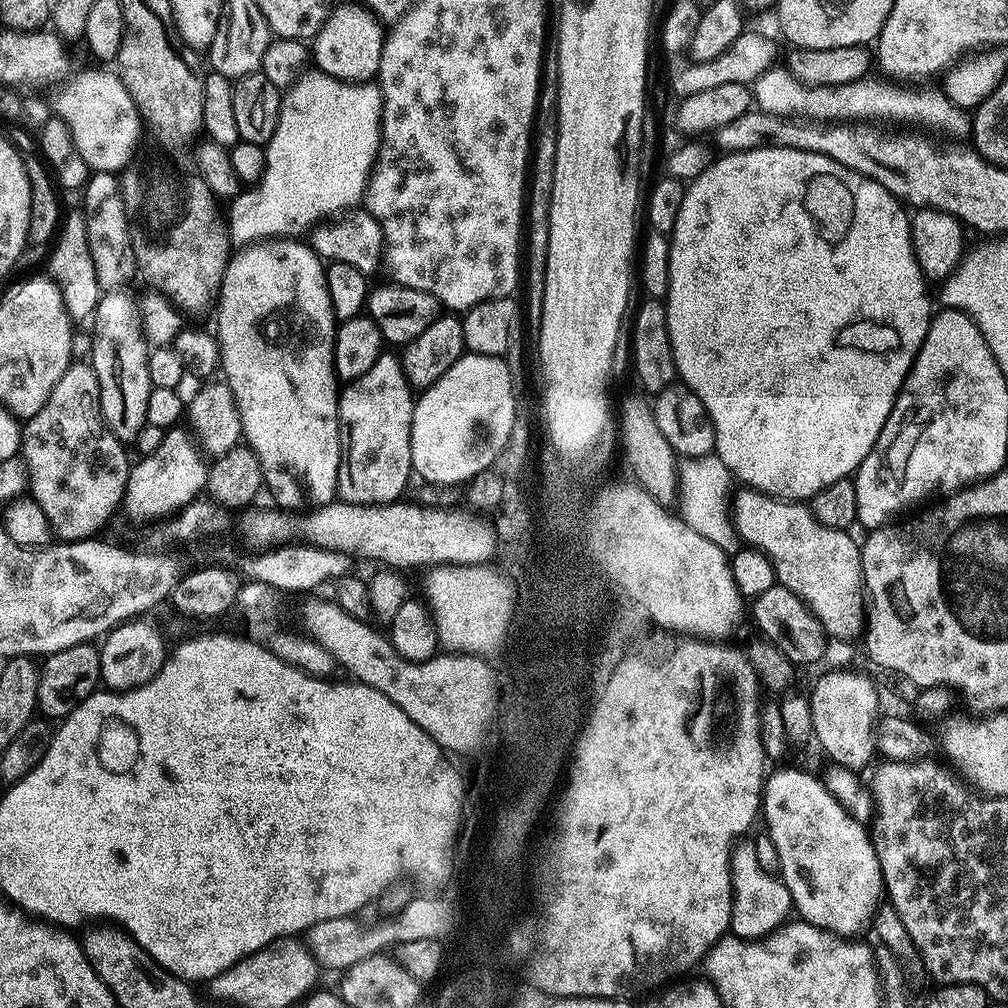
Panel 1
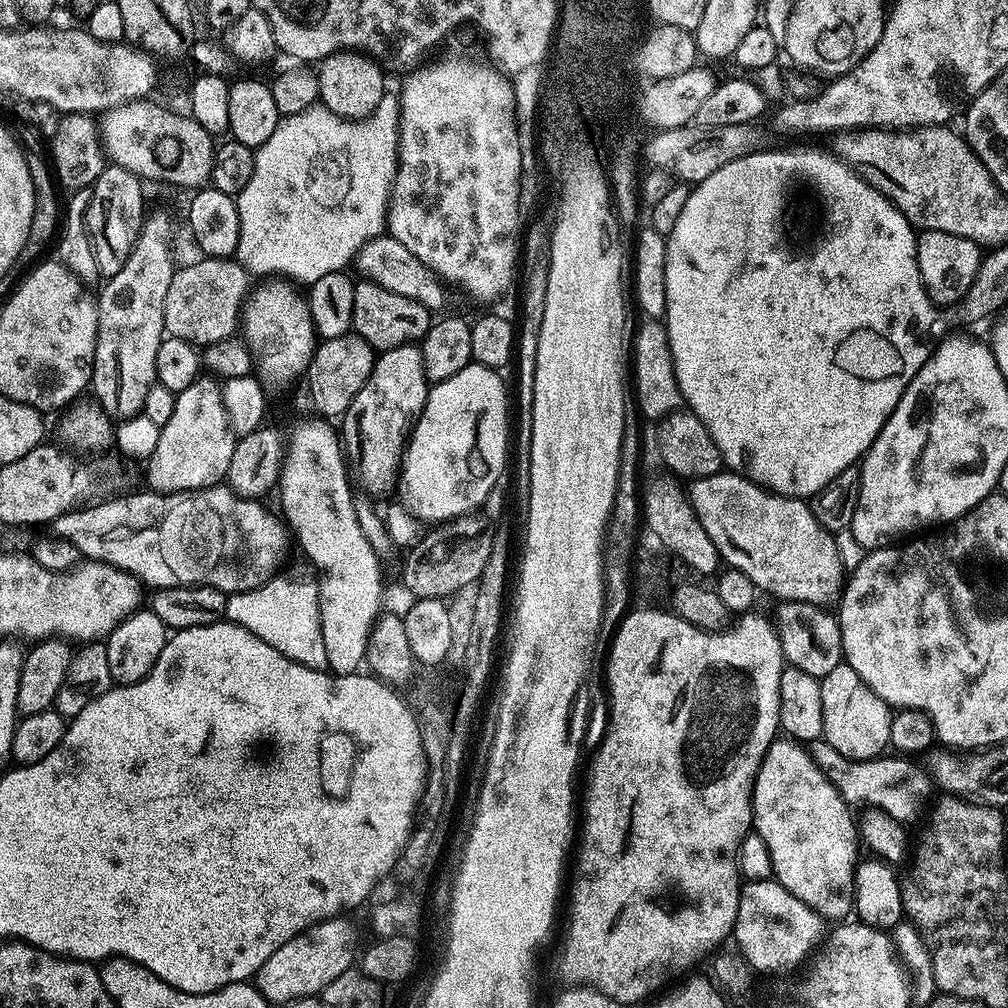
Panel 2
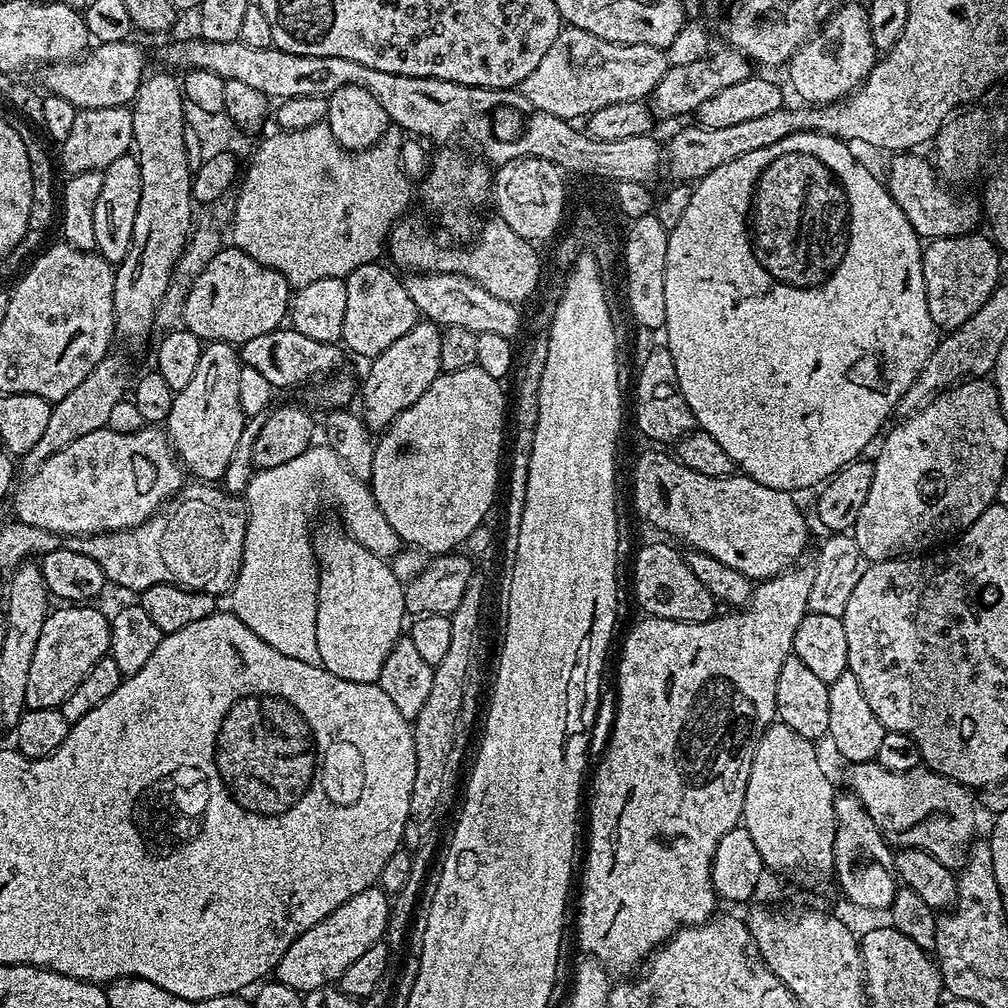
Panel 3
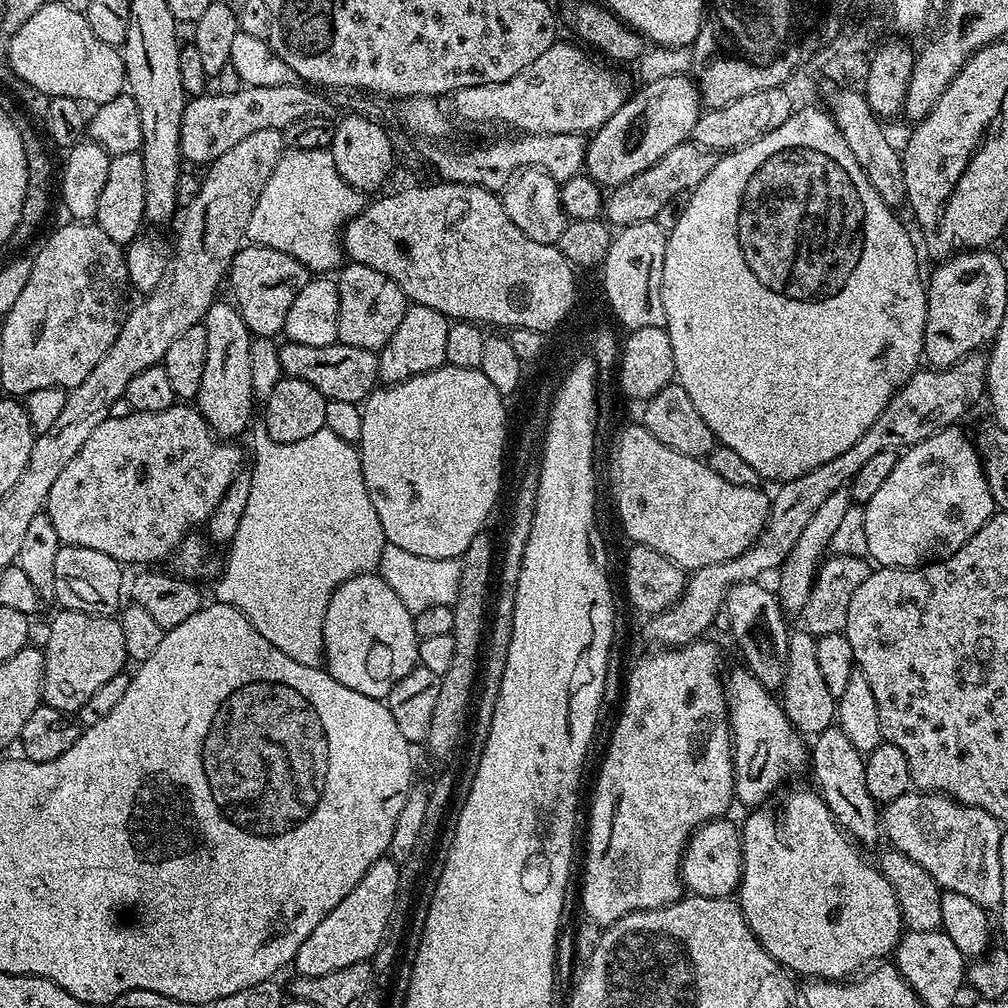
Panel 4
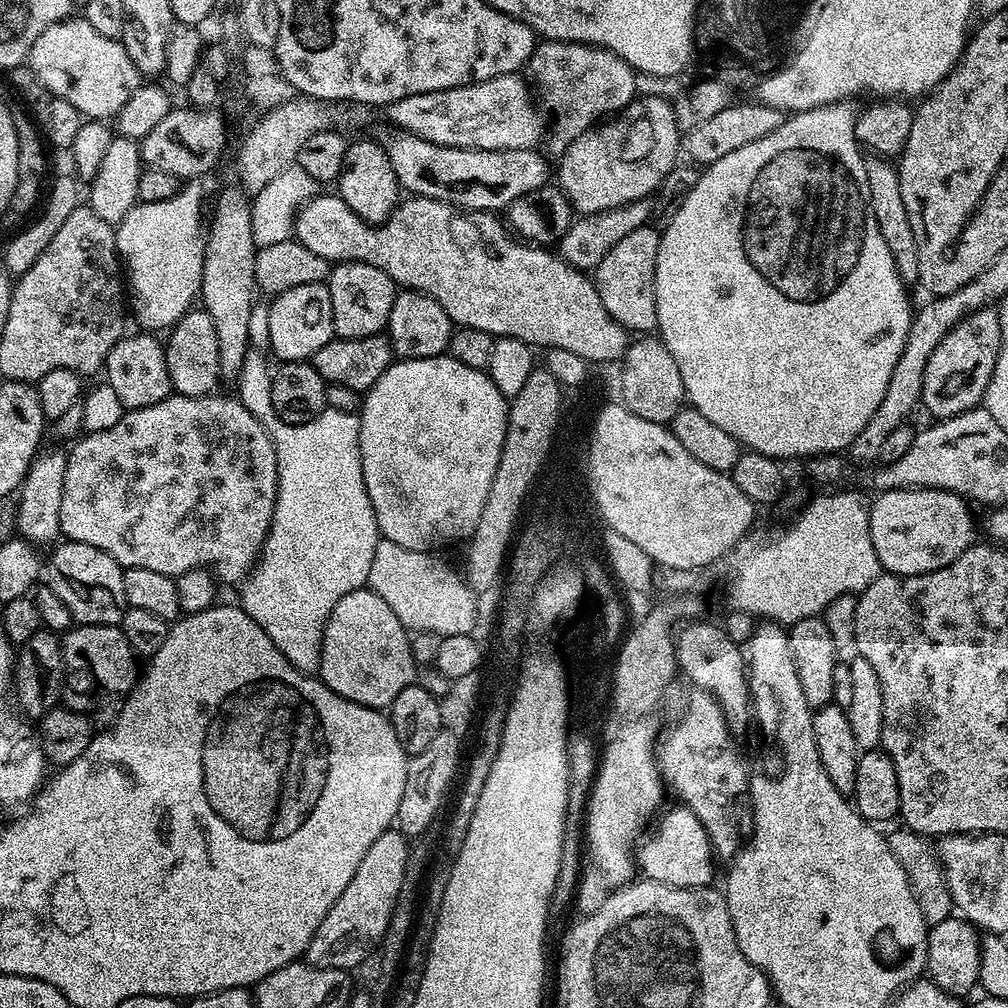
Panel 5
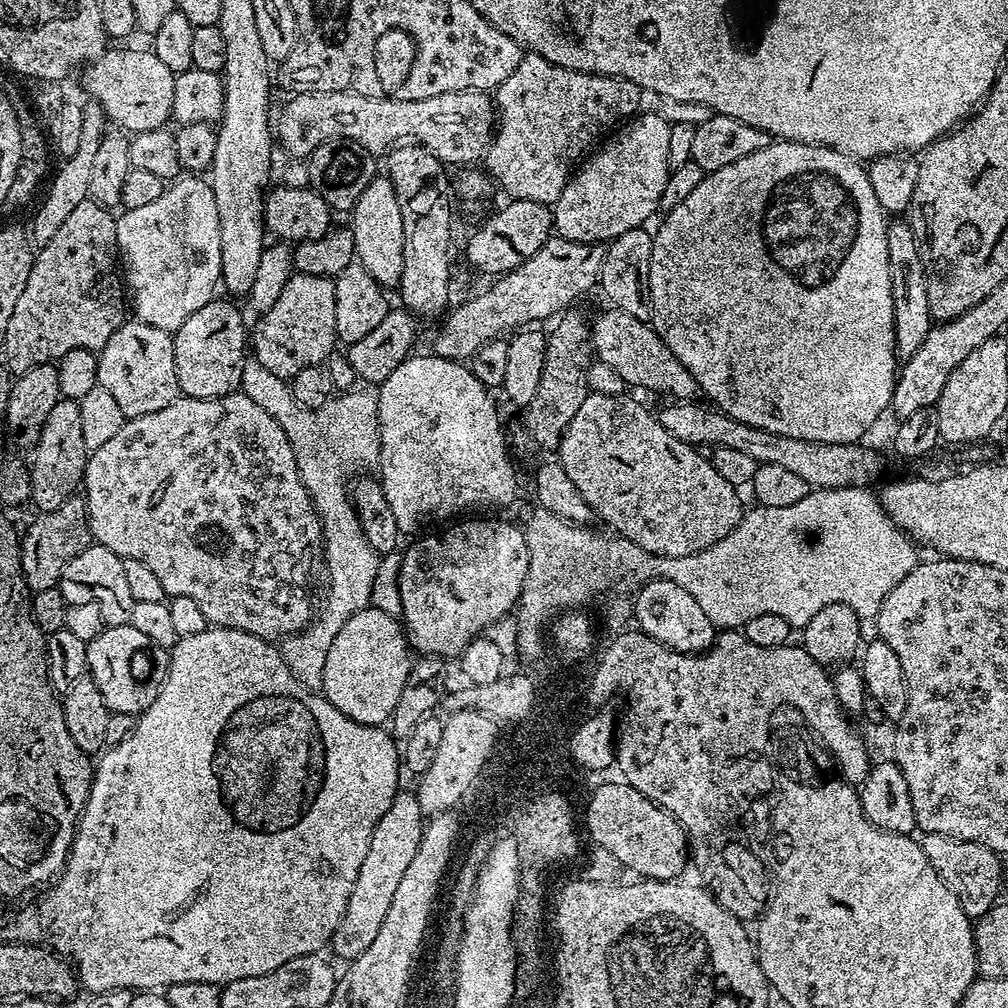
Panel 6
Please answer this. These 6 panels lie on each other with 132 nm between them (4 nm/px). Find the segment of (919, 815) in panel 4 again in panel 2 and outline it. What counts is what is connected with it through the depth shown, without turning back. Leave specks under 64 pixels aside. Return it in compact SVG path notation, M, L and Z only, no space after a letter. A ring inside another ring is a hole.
M822 738L811 740L806 751L813 763L820 769L824 776L838 790L839 794L849 805L867 804L869 807L883 809L895 820L906 822L915 812L916 806L928 787L923 771L906 761L902 756L876 757L873 760L852 760L838 753L838 750L826 743Z

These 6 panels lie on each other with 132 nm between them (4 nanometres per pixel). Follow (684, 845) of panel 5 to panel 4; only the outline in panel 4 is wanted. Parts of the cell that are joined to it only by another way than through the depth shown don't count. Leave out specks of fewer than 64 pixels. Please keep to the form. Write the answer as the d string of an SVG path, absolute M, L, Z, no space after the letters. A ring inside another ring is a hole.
M729 818L711 820L697 828L684 847L684 861L680 863L680 874L685 889L691 895L702 898L731 897L740 887L742 874L741 829Z

